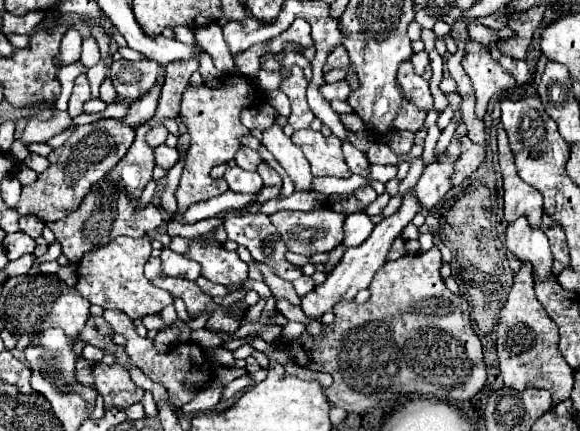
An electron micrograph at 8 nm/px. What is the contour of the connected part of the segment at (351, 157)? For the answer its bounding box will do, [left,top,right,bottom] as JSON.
[343,140,369,174]

